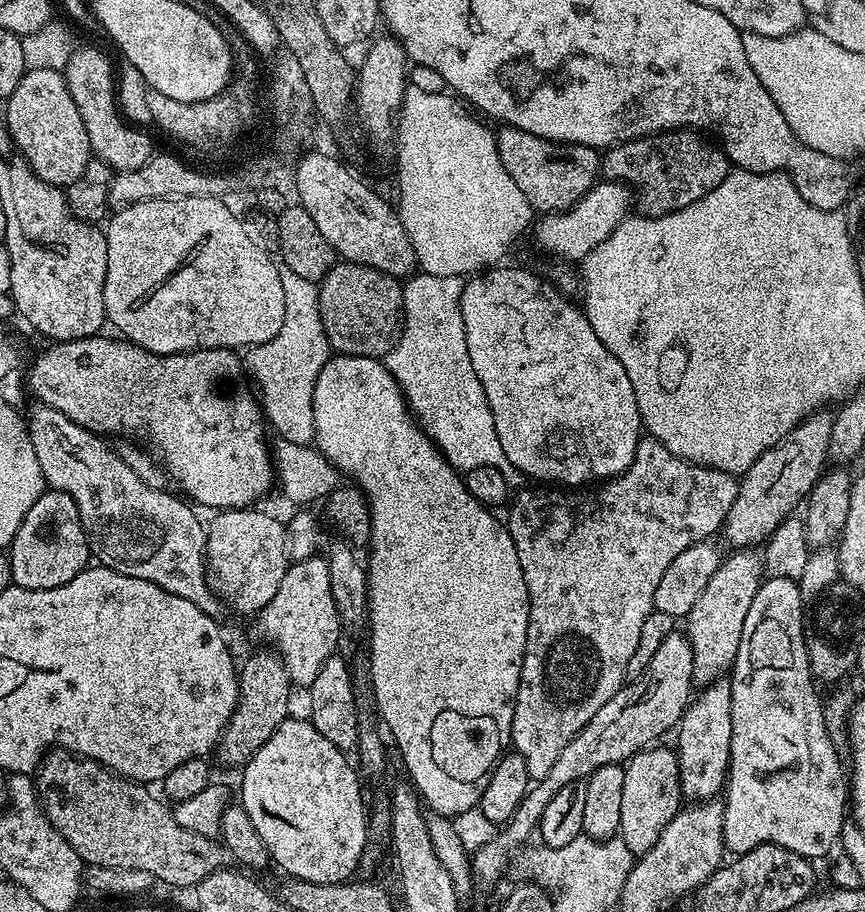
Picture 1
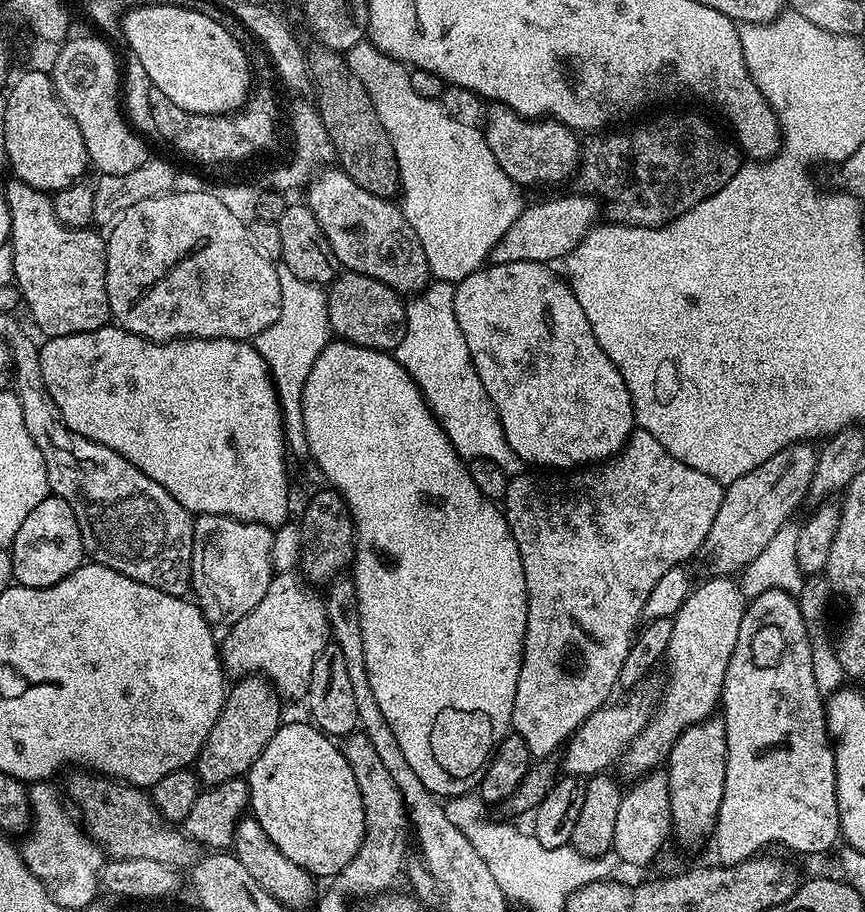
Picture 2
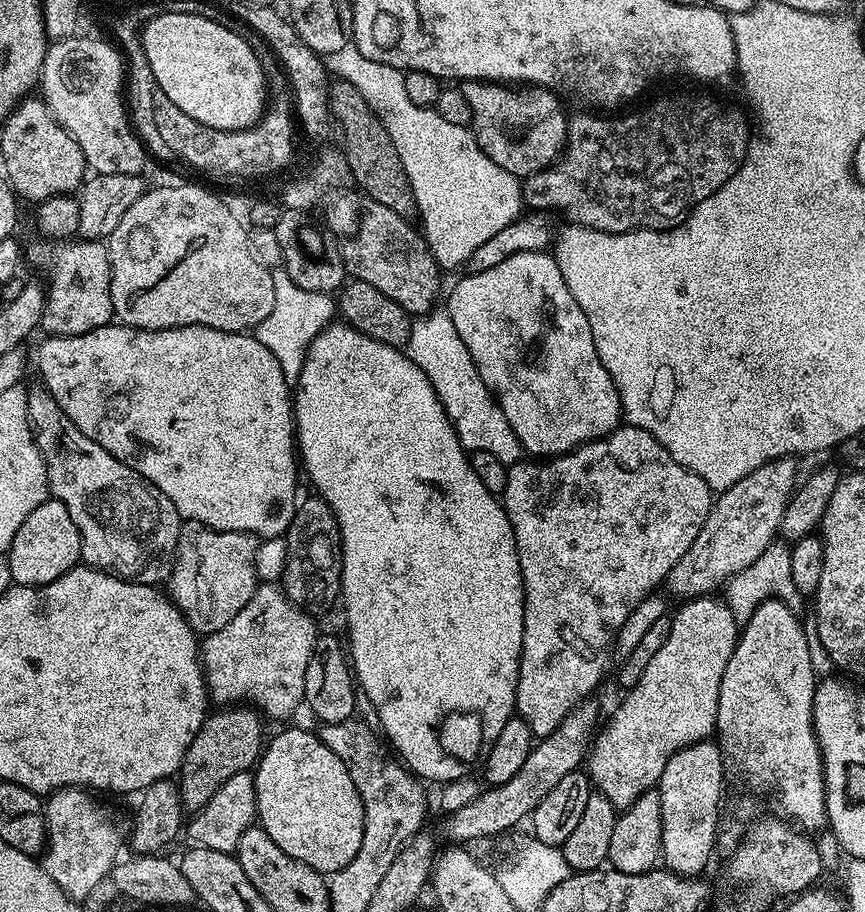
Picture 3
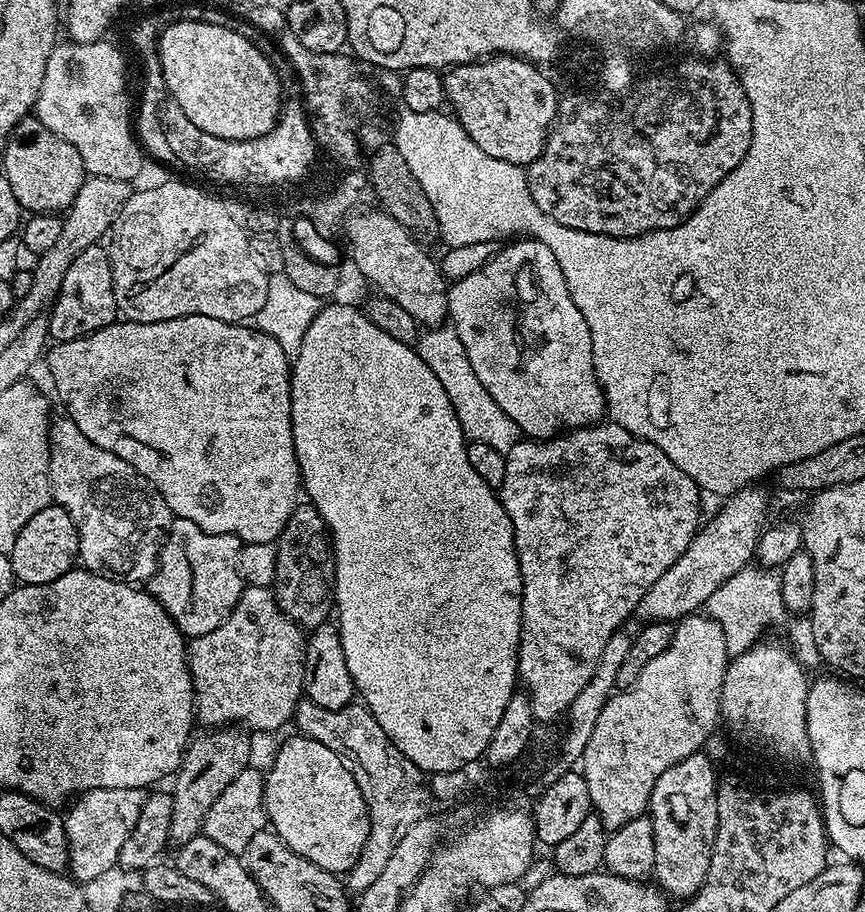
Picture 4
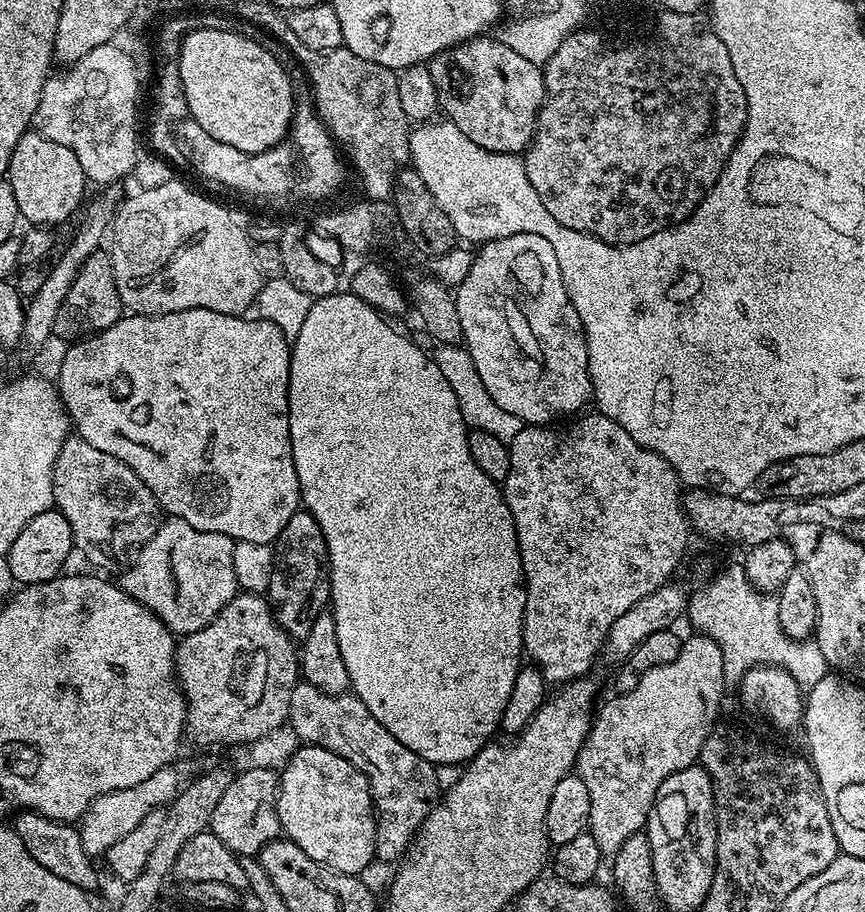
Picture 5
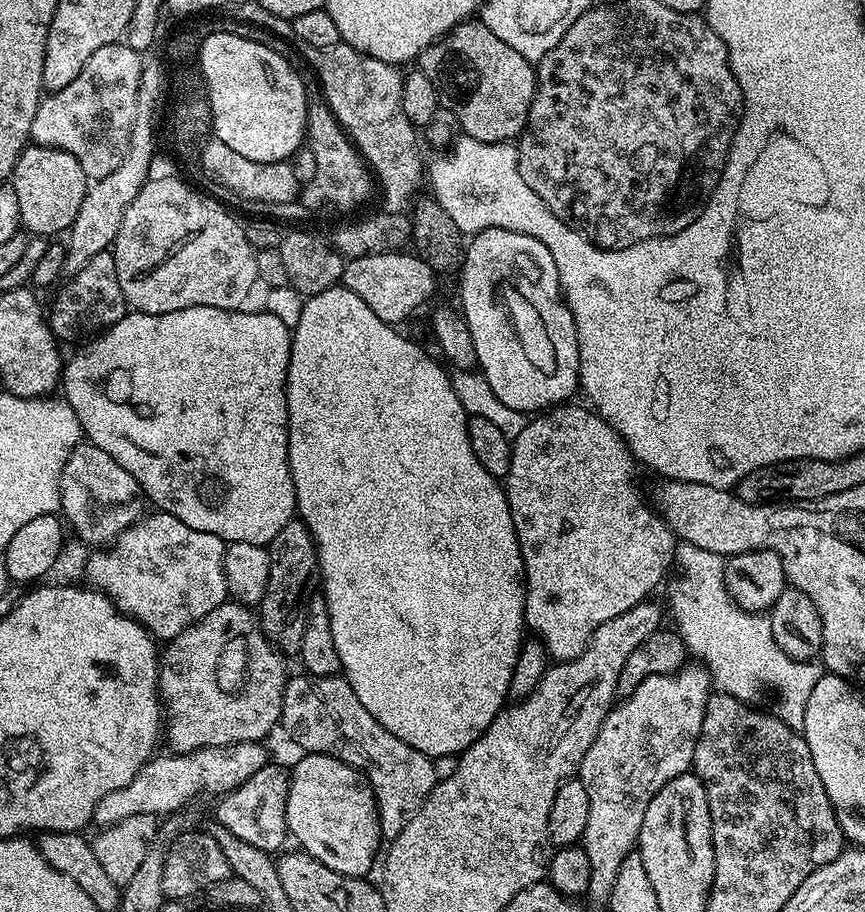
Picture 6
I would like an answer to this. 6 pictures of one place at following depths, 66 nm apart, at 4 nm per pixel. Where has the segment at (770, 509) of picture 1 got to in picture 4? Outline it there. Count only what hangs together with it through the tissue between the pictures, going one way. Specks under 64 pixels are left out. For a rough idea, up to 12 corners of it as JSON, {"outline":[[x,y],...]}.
{"outline":[[768,496],[727,497],[648,588],[641,621],[699,613],[753,563]]}

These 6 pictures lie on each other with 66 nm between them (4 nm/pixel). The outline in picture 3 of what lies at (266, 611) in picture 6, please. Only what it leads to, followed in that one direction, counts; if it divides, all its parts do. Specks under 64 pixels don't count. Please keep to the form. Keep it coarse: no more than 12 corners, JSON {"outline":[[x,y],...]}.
{"outline":[[319,494],[297,503],[282,587],[309,614],[341,599],[342,546]]}

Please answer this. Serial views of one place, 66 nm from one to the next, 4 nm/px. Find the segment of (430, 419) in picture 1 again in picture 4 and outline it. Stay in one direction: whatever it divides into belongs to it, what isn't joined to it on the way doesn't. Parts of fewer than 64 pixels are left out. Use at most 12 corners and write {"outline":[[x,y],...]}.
{"outline":[[450,326],[419,337],[469,442],[507,453],[518,422],[478,382]]}

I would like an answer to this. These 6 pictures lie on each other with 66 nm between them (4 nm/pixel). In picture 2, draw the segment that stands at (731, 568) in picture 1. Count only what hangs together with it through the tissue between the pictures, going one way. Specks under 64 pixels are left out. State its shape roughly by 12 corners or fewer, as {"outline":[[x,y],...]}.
{"outline":[[697,583],[672,621],[668,685],[624,751],[639,778],[717,711],[746,597]]}

